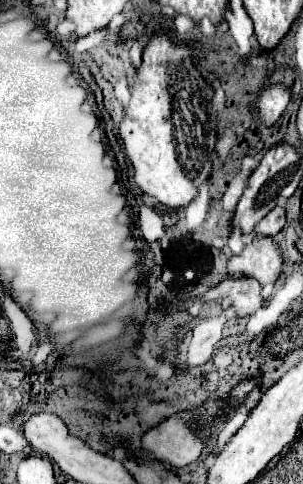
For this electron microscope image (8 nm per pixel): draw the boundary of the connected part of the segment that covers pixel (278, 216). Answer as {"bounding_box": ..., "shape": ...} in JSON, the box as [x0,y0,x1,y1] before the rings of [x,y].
{"bounding_box":[253,207,285,237],"shape":[[[275,207],[271,213],[267,213],[253,229],[257,237],[275,237],[285,227],[285,211],[283,207]]]}

